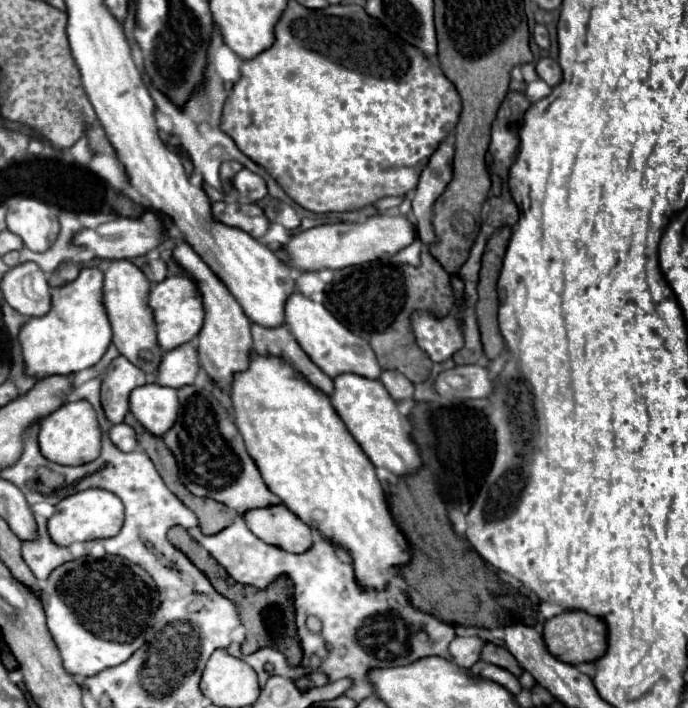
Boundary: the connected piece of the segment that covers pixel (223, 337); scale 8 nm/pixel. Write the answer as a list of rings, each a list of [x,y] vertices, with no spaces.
[[[173,239],[173,261],[181,267],[181,273],[185,277],[191,277],[203,297],[203,309],[205,309],[205,323],[197,335],[197,351],[199,351],[199,361],[201,367],[213,377],[213,381],[227,391],[231,389],[233,373],[243,371],[249,367],[249,353],[253,351],[251,343],[251,331],[249,331],[249,319],[231,297],[229,289],[219,281],[219,277],[209,269],[209,265],[183,241],[183,239]]]

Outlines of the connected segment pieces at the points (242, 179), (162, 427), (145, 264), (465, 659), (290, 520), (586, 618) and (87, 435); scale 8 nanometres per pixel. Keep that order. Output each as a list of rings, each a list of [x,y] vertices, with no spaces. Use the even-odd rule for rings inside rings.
[[[241,169],[241,171],[235,175],[233,185],[235,185],[235,189],[241,193],[241,197],[243,197],[245,201],[261,201],[261,199],[267,195],[267,185],[265,185],[265,181],[263,181],[259,175],[251,173],[249,169]]]
[[[155,383],[137,387],[129,395],[129,409],[151,435],[159,437],[175,423],[177,391],[171,387],[159,387]]]
[[[135,257],[133,263],[145,273],[145,277],[151,281],[151,283],[159,283],[167,277],[167,265],[157,259],[157,261],[147,261],[145,257]]]
[[[467,635],[467,637],[455,637],[449,645],[449,651],[453,655],[453,661],[463,667],[463,669],[469,669],[473,667],[477,661],[479,661],[479,653],[481,653],[481,647],[485,643],[475,637],[475,635]]]
[[[269,505],[243,513],[247,527],[267,545],[281,547],[289,553],[303,553],[313,543],[313,531],[285,505]]]
[[[565,611],[561,615],[555,615],[555,617],[547,619],[543,623],[541,637],[547,645],[547,651],[553,657],[557,657],[559,661],[569,663],[569,665],[581,665],[581,663],[595,661],[605,653],[605,647],[607,647],[603,621],[597,619],[597,617],[591,617],[583,611]],[[581,655],[583,655],[583,659],[581,659]]]
[[[87,401],[65,403],[39,421],[39,449],[45,459],[59,465],[85,465],[97,459],[101,449],[101,429],[97,415]]]

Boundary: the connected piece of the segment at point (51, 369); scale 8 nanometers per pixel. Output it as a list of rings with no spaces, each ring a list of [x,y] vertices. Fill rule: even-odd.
[[[95,267],[83,269],[71,283],[51,289],[51,309],[41,317],[29,317],[19,331],[25,373],[35,379],[51,375],[73,375],[93,367],[111,343],[111,325],[101,301],[103,273]]]

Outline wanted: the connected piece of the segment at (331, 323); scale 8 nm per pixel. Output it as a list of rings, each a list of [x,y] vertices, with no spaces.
[[[295,291],[285,301],[285,325],[295,335],[301,349],[311,357],[311,361],[329,377],[341,375],[341,373],[357,373],[361,377],[377,379],[381,375],[381,367],[377,363],[377,357],[367,345],[365,339],[353,335],[347,327],[343,327],[327,309],[323,303],[315,303],[303,293]]]

